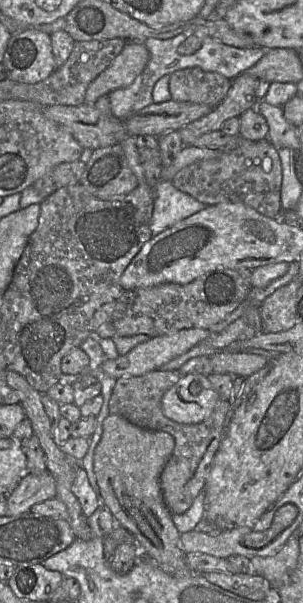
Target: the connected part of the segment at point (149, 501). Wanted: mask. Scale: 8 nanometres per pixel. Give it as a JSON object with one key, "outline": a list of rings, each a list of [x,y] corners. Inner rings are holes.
{"outline":[[[108,415],[102,424],[101,439],[95,449],[93,468],[100,489],[102,505],[108,508],[120,526],[131,532],[142,553],[163,571],[173,576],[189,576],[193,573],[186,562],[186,553],[180,546],[180,533],[172,521],[172,513],[166,506],[160,485],[160,474],[175,446],[172,435],[165,431],[141,428],[122,416]]]}

